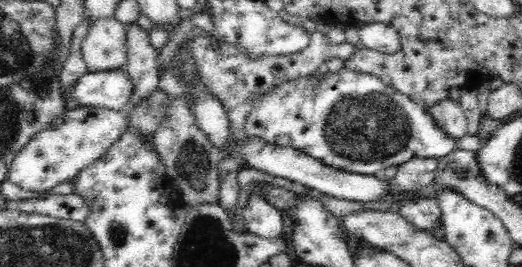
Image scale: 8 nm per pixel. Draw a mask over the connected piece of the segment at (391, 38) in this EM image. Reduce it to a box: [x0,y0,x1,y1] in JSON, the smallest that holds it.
[358,22,400,54]

